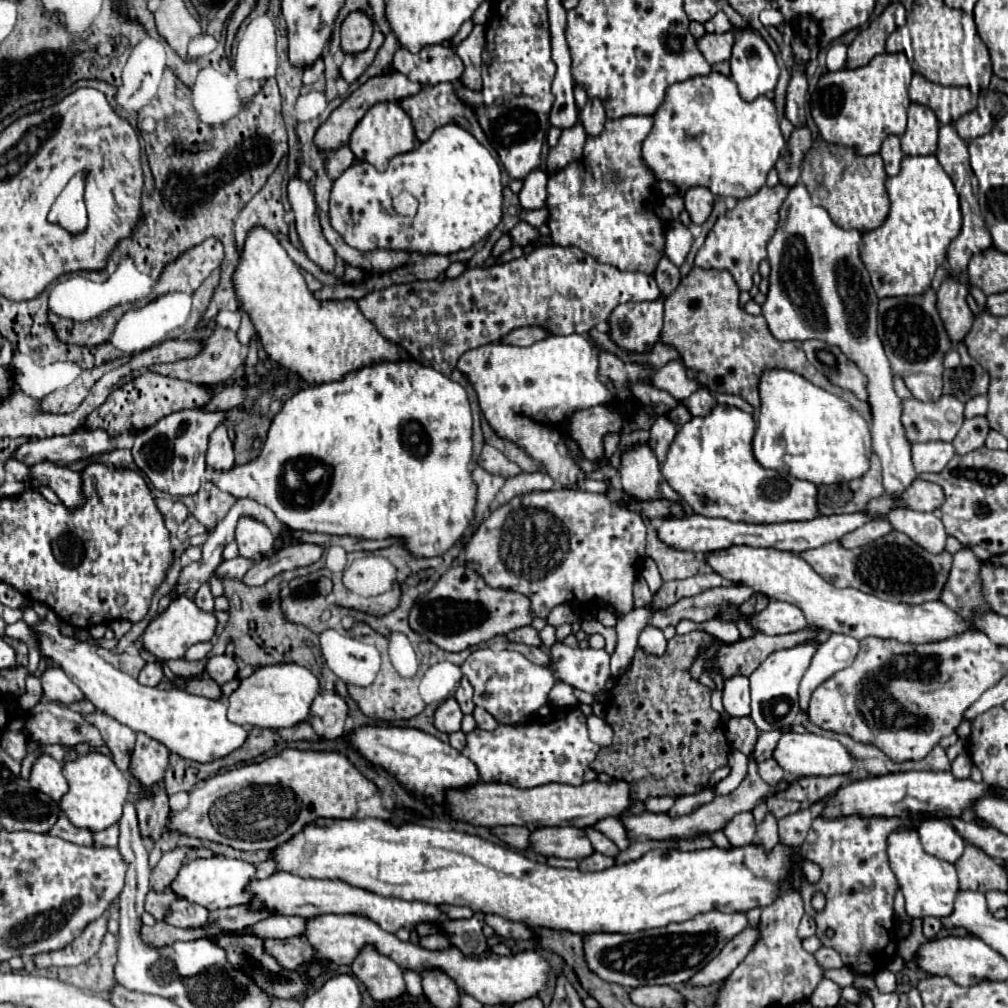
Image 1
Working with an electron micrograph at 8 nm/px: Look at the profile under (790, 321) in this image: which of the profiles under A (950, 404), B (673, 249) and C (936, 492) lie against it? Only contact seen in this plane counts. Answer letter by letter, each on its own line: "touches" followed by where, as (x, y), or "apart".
A: touches (902, 424)
B: apart
C: touches (908, 488)

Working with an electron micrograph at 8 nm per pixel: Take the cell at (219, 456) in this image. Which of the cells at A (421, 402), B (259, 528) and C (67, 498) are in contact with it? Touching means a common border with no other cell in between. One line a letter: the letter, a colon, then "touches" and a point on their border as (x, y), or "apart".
A: touches (222, 469)
B: apart
C: apart

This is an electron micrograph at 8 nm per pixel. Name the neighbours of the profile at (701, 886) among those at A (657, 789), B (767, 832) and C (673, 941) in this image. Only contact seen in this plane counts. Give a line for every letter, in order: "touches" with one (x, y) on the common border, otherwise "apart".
A: apart
B: touches (769, 849)
C: touches (663, 925)

